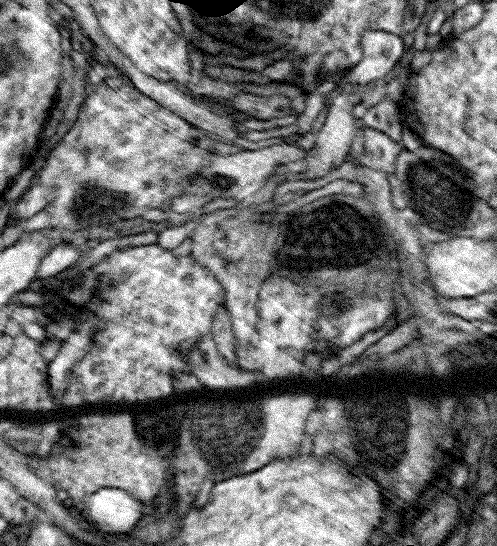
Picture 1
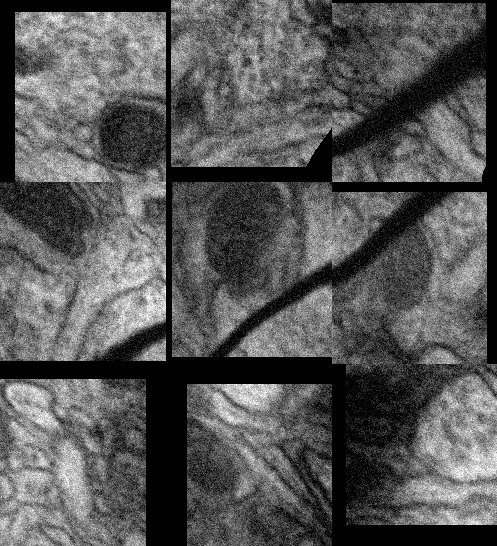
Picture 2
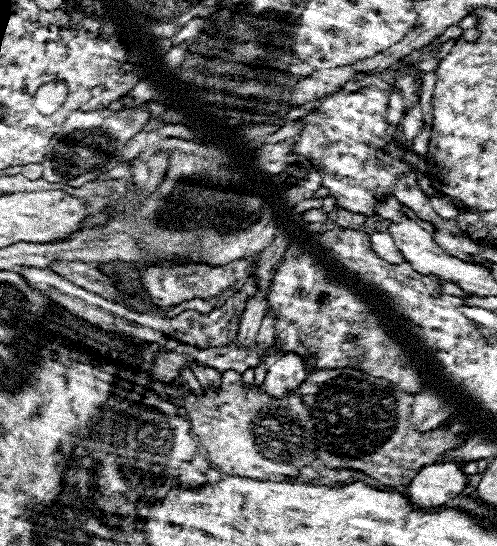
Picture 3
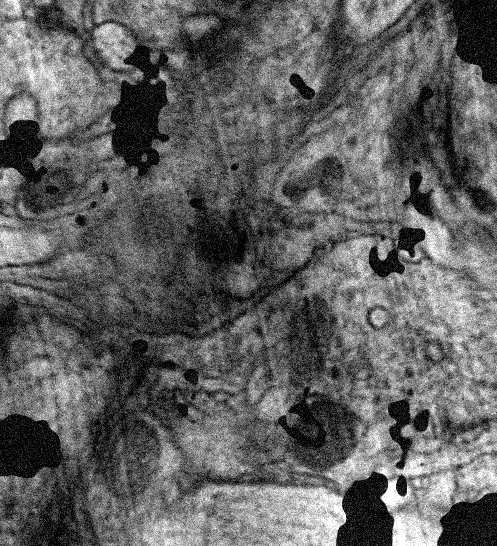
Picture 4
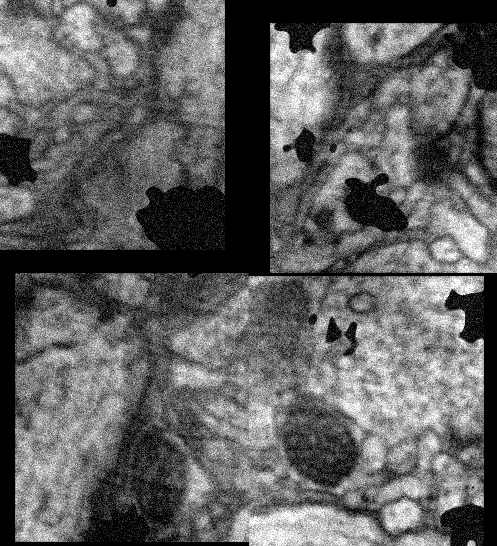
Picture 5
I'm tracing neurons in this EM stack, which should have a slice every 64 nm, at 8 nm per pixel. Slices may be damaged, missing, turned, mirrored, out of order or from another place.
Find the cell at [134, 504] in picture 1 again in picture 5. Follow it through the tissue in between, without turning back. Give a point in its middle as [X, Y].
[406, 513]

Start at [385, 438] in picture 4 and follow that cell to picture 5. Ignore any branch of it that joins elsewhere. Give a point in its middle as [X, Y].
[373, 458]

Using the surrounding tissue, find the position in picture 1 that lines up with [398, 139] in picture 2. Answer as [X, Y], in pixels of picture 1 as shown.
[37, 318]

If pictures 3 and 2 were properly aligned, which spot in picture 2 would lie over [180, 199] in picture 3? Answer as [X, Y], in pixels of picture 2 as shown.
[23, 185]

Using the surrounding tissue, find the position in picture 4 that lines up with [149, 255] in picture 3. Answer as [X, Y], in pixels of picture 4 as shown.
[129, 271]

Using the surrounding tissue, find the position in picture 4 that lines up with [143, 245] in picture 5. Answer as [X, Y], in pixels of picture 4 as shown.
[166, 295]

